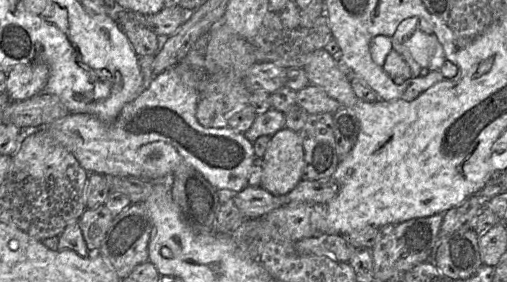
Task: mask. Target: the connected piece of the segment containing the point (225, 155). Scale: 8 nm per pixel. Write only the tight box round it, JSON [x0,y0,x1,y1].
[43,67,256,193]

